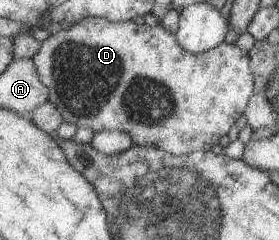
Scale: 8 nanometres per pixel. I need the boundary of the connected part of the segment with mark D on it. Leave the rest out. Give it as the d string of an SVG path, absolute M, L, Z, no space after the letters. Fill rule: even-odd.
M89 17L81 22L72 24L68 29L52 34L42 42L41 50L33 57L33 60L38 68L42 83L45 83L49 89L49 101L58 106L66 122L74 124L78 128L88 127L94 133L102 130L120 130L133 135L135 143L139 146L158 148L175 156L187 156L197 151L207 152L208 149L212 149L224 135L230 133L230 129L236 125L236 121L242 115L245 115L250 98L254 95L255 77L251 68L249 52L224 41L213 50L193 54L181 46L181 43L178 41L178 34L166 31L164 27L160 26L160 23L151 27L148 24L142 23L141 20L113 22L106 18Z

